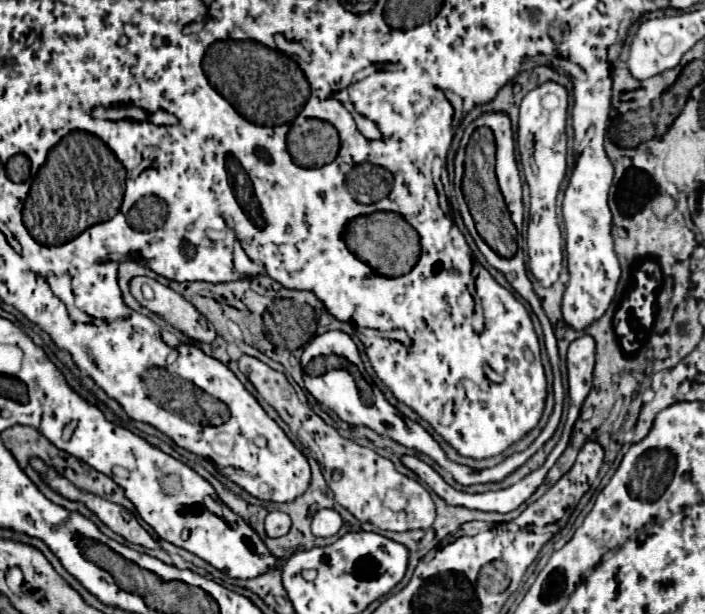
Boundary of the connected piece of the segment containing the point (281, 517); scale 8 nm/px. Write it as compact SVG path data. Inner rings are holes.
M273 510L273 512L267 514L267 518L265 518L265 530L267 530L267 534L271 538L277 538L277 536L287 534L289 528L291 528L291 518L285 512Z

